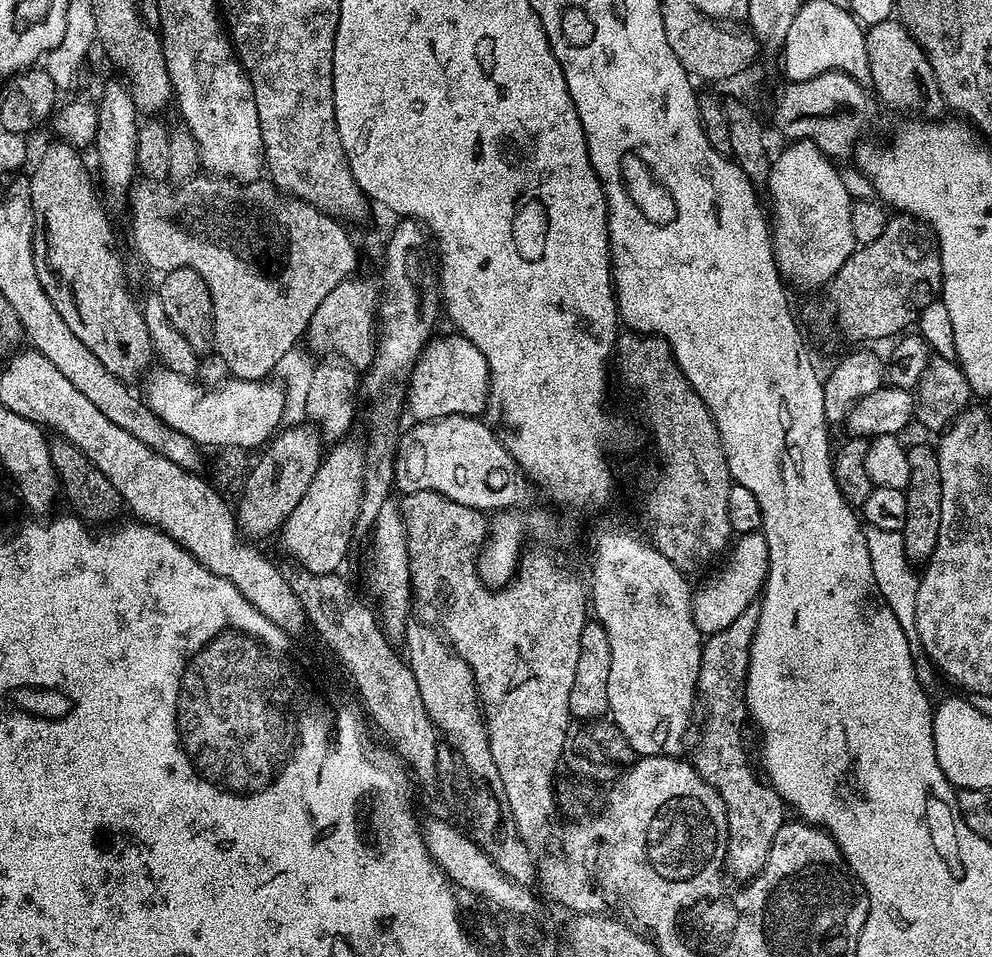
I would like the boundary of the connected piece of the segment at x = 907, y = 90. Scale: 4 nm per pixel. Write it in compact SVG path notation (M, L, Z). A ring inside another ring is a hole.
M891 18L878 22L865 31L864 37L866 58L870 62L870 88L873 93L876 91L880 95L881 102L892 108L905 108L908 114L919 114L924 118L939 117L942 101L932 68L916 40L904 29L899 19Z

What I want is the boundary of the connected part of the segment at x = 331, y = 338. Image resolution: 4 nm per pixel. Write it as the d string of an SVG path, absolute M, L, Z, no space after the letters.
M360 275L338 282L338 286L318 302L318 310L314 310L310 318L312 336L308 340L317 353L335 354L356 370L367 370L376 356L378 284Z

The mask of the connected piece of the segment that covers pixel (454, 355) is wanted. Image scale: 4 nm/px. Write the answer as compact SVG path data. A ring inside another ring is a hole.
M458 332L453 333L440 338L433 337L417 359L421 364L428 364L428 380L424 380L424 388L428 388L428 400L424 400L424 404L432 408L432 420L448 416L479 417L487 409L489 368L486 366L485 355L467 336Z

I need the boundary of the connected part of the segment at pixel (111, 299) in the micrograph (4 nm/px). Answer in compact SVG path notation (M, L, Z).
M55 143L41 154L32 176L27 177L34 210L32 249L38 280L58 314L62 314L62 322L70 326L70 332L81 340L82 346L110 374L133 382L149 371L154 360L144 313L128 289L108 212L100 201L97 185L94 180L92 185L88 177L88 168L80 157L83 155L72 144Z

